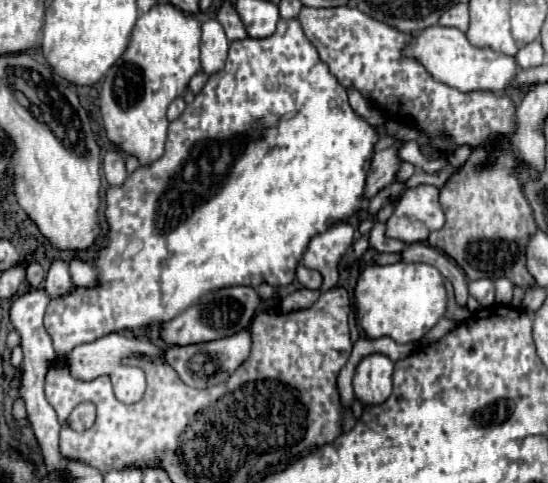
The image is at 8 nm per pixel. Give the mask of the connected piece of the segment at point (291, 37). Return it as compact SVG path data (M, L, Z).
M279 19L277 31L265 39L241 39L233 41L229 47L229 59L221 71L209 77L203 91L195 97L183 115L169 125L169 135L165 143L165 153L155 163L137 169L129 175L123 187L109 187L107 191L107 221L109 221L109 241L107 247L99 251L97 271L101 285L97 289L75 289L71 295L55 299L47 305L45 327L53 339L53 347L57 353L67 353L79 343L95 341L107 333L115 333L121 329L135 329L147 323L163 323L173 319L185 307L195 303L201 295L213 289L231 287L231 285L251 286L269 283L271 287L285 287L295 279L295 267L301 261L301 255L313 235L327 231L331 225L339 221L347 221L357 215L361 205L365 203L365 181L369 171L369 159L373 155L373 147L379 141L379 133L373 125L369 125L361 115L357 115L349 101L345 87L331 75L329 67L319 59L315 47L303 35L301 23L297 19Z

